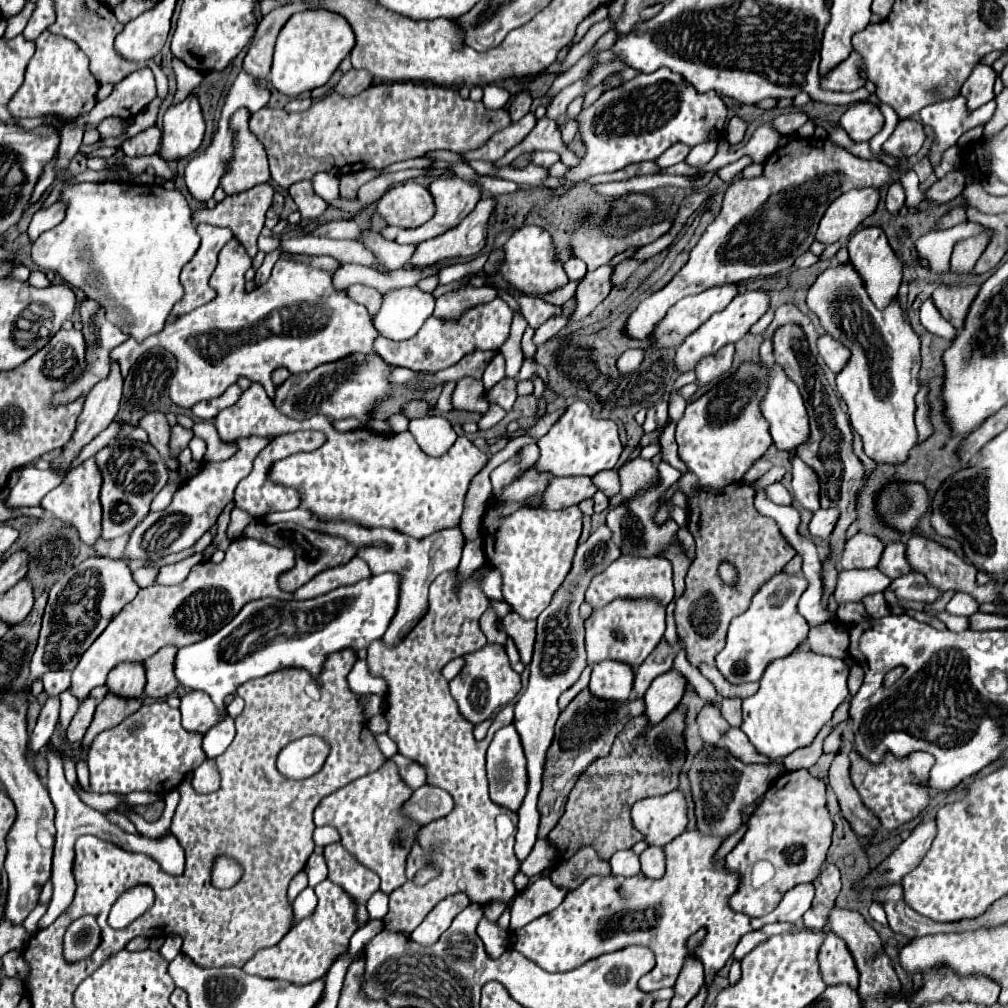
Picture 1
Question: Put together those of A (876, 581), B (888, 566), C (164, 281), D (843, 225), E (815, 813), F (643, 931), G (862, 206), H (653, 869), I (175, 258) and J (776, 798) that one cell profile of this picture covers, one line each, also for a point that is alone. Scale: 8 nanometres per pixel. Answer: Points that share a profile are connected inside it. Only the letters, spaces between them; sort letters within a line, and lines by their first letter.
A
B
C I
D G
E J
F
H

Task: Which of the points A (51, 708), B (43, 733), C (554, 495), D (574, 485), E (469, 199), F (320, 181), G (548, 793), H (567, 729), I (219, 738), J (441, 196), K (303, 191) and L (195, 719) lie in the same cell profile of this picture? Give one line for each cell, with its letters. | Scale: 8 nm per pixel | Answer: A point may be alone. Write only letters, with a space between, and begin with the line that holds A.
A B
C D
E J
F
G H
I
K
L

